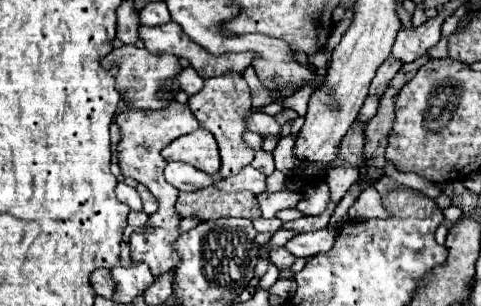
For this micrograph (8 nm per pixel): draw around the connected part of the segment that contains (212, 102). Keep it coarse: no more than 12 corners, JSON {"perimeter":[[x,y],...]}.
{"perimeter":[[241,74],[205,80],[189,104],[219,144],[227,178],[253,160],[251,96]]}

